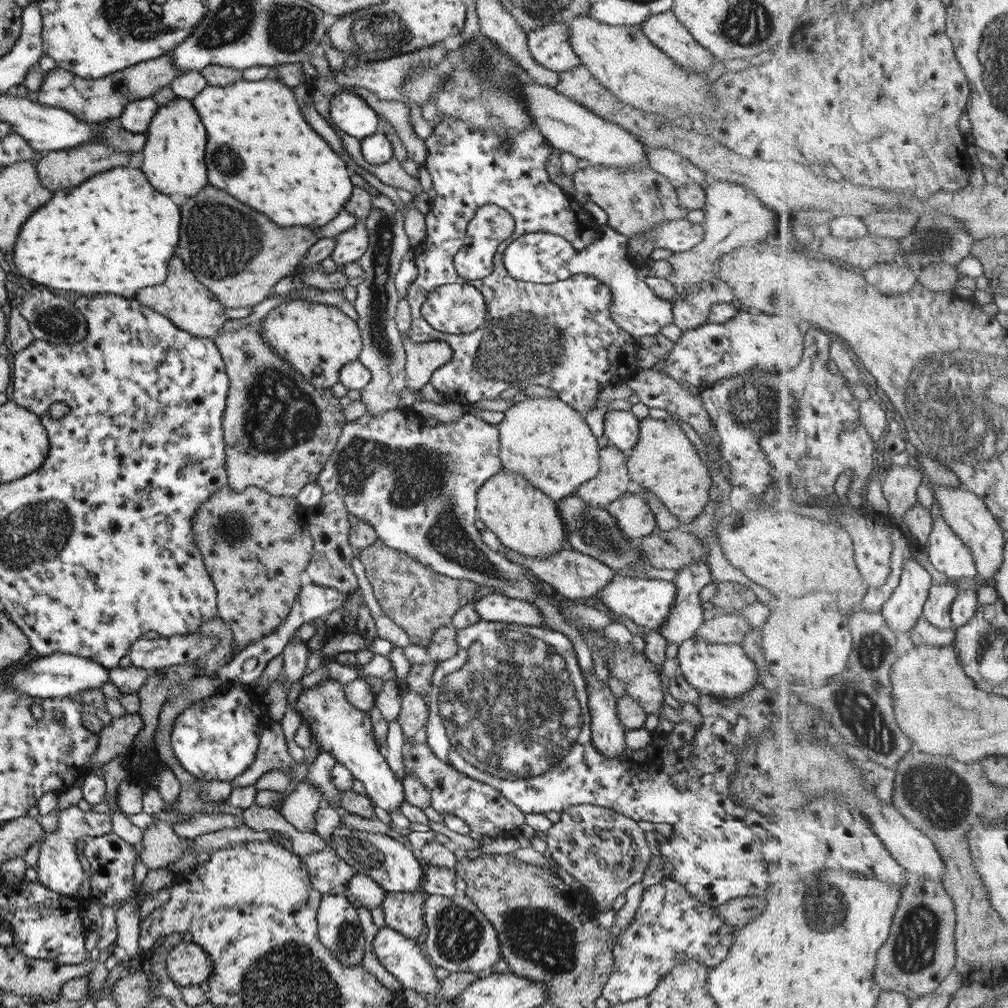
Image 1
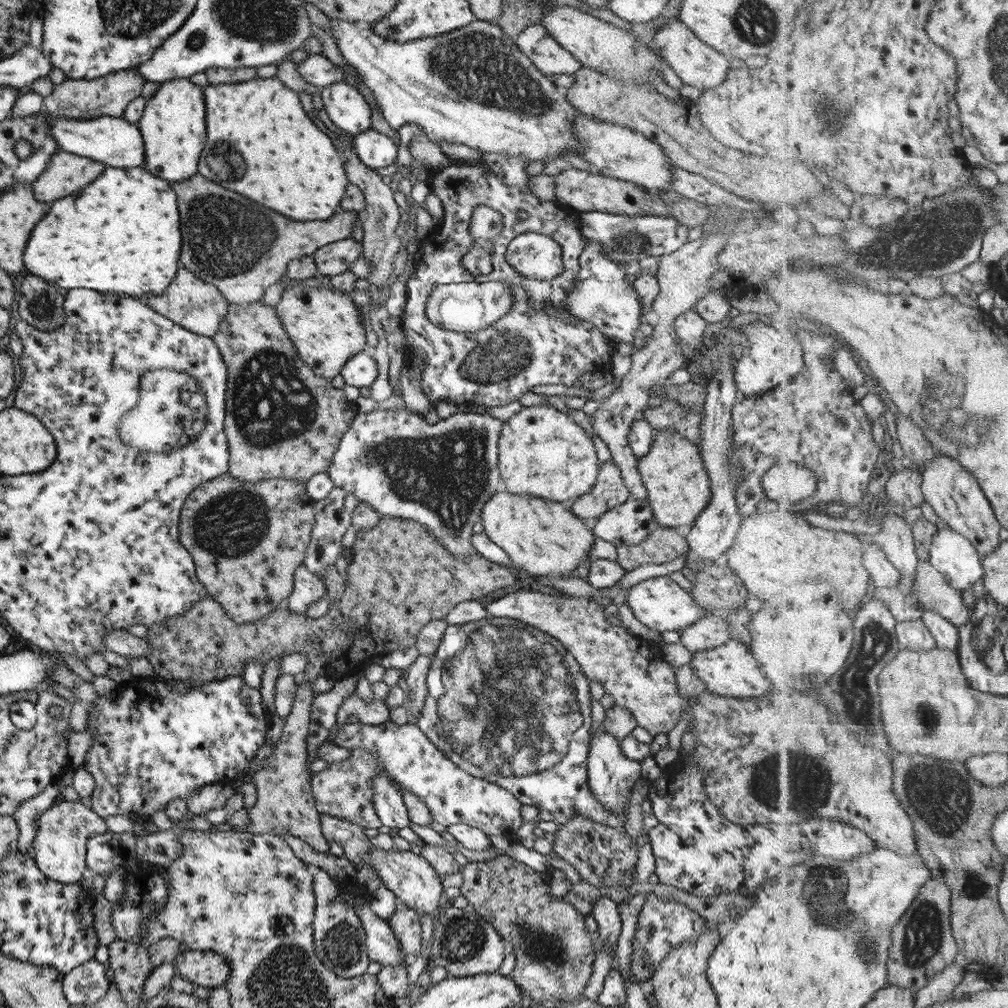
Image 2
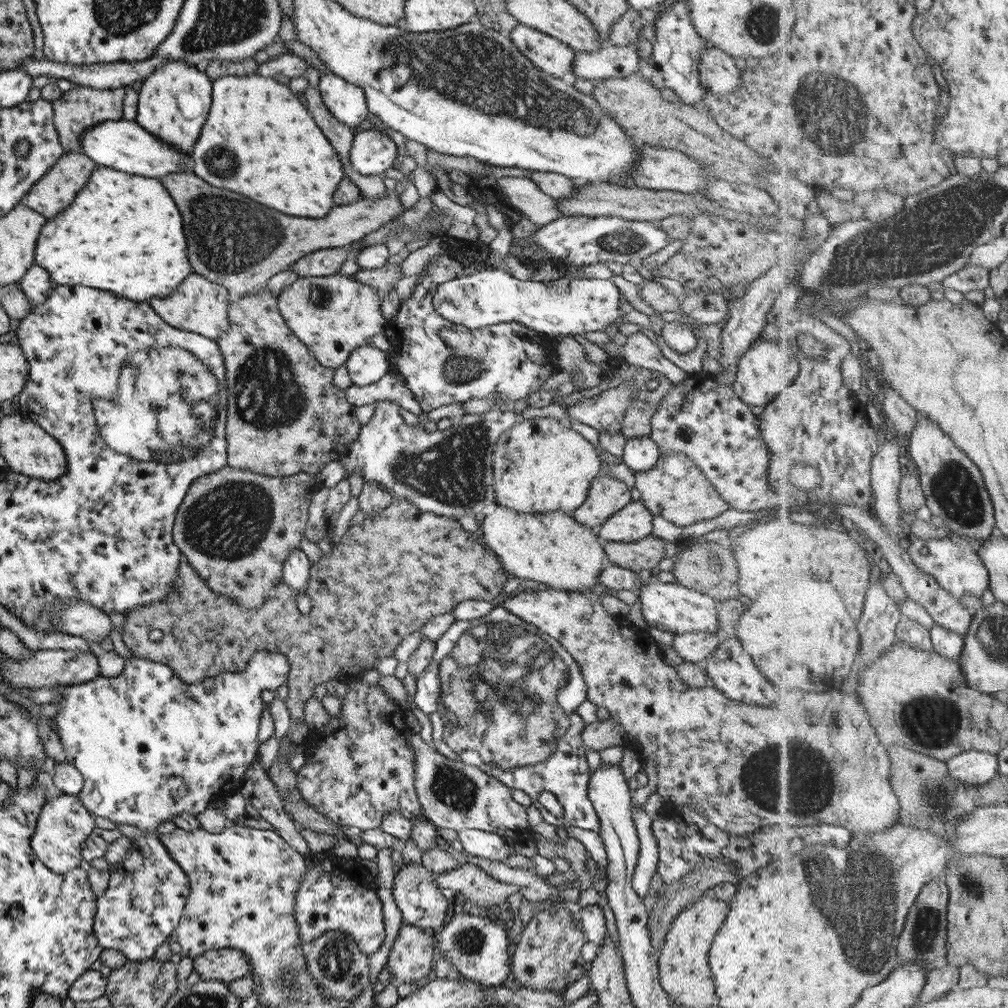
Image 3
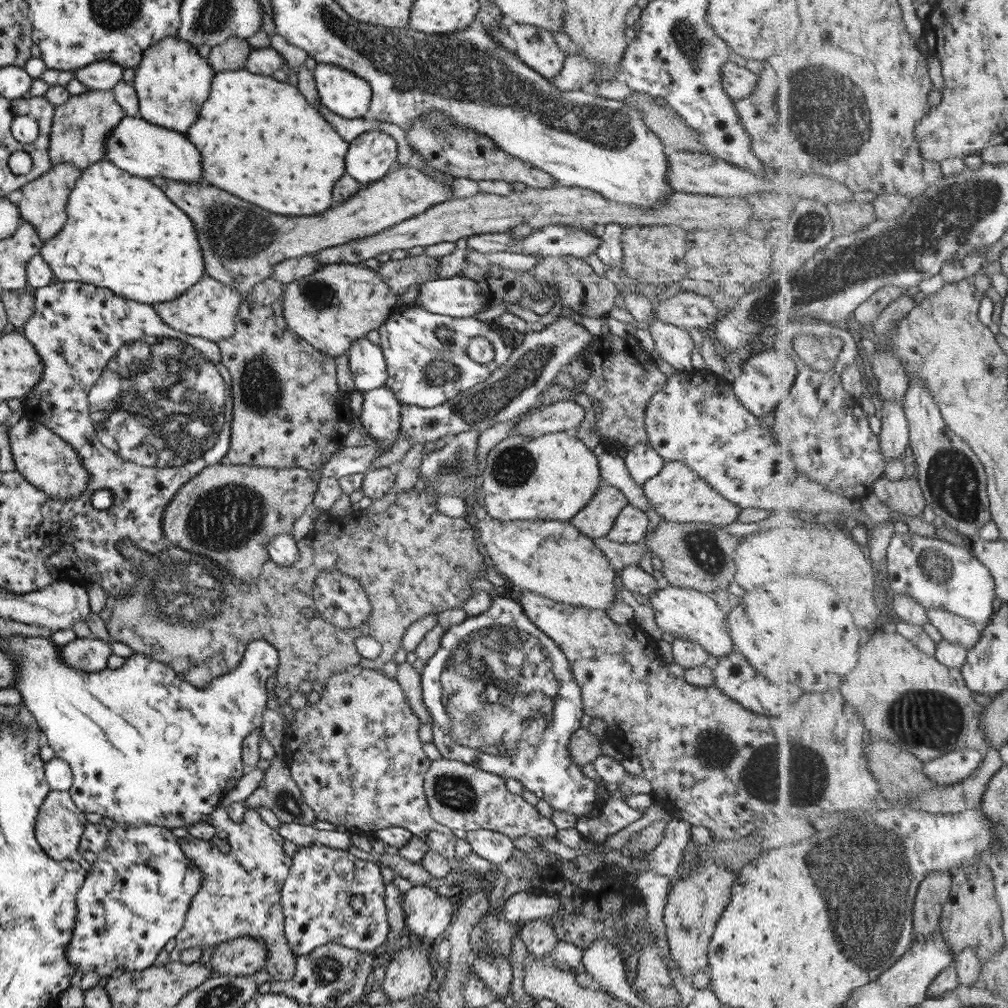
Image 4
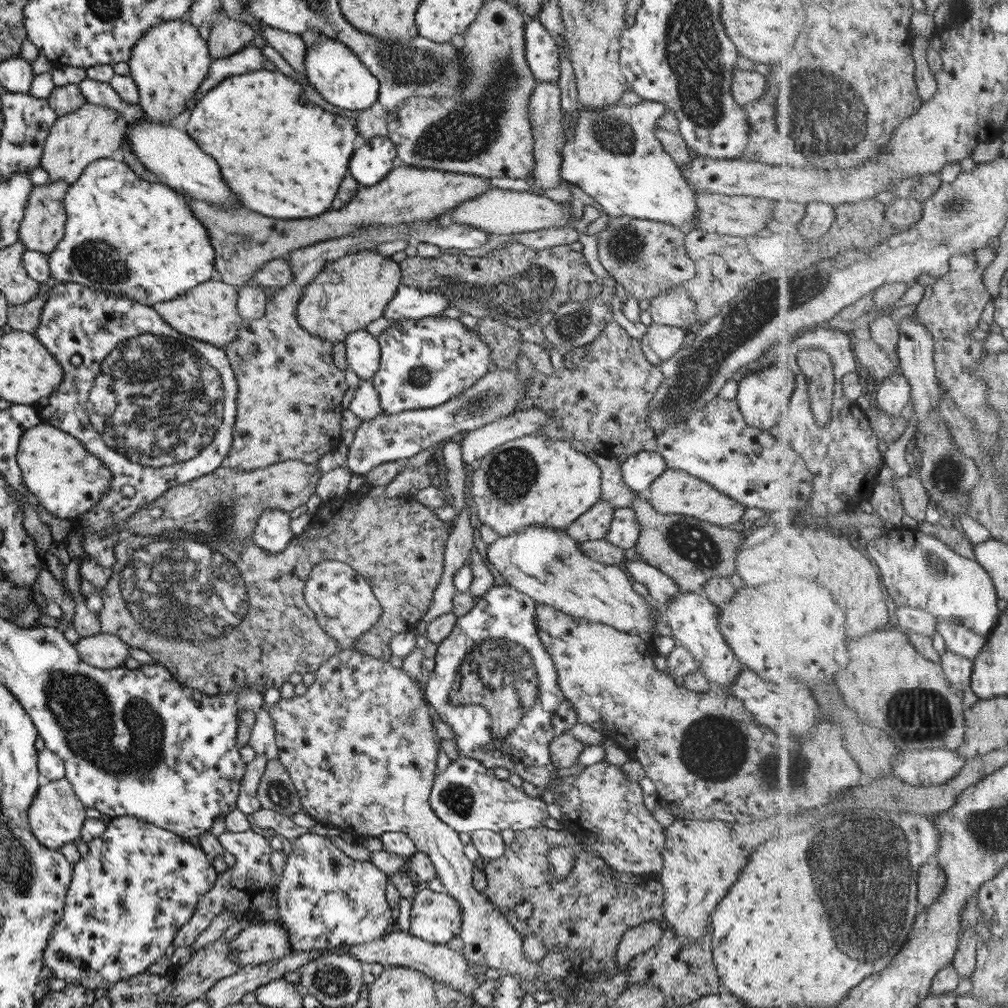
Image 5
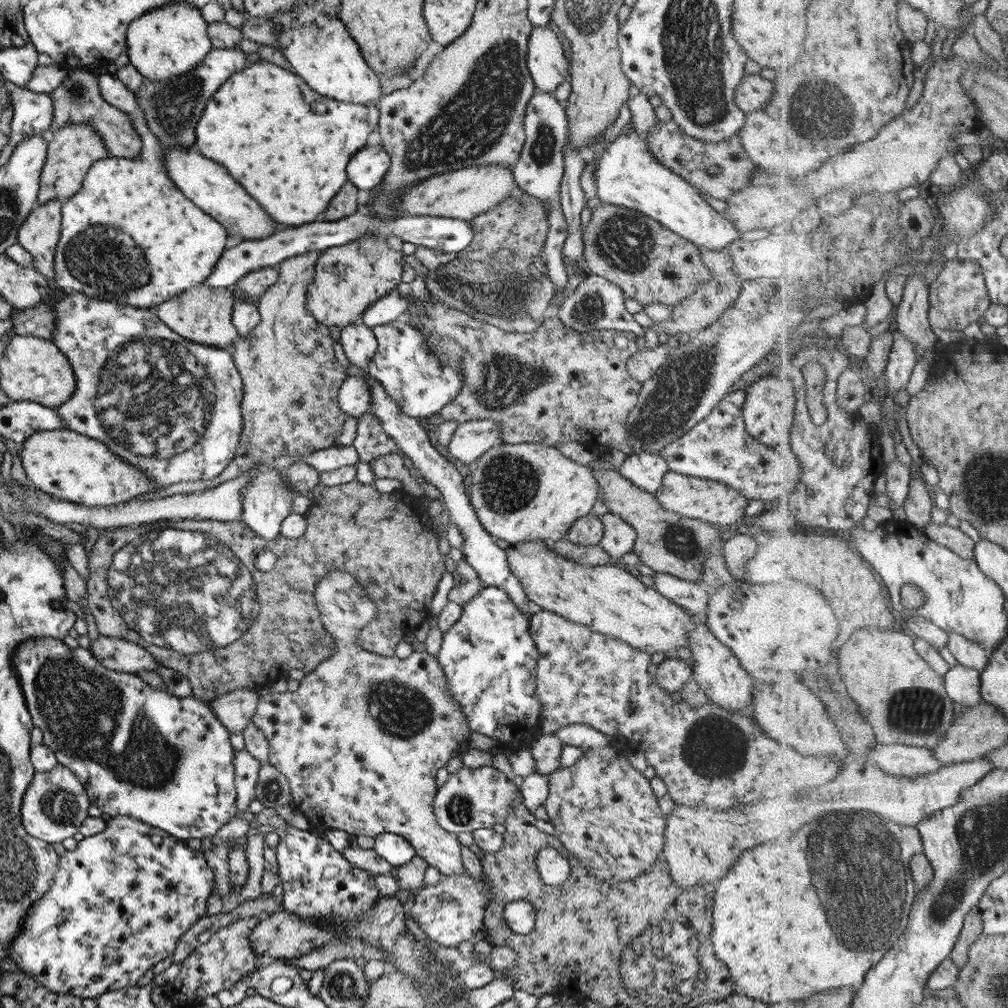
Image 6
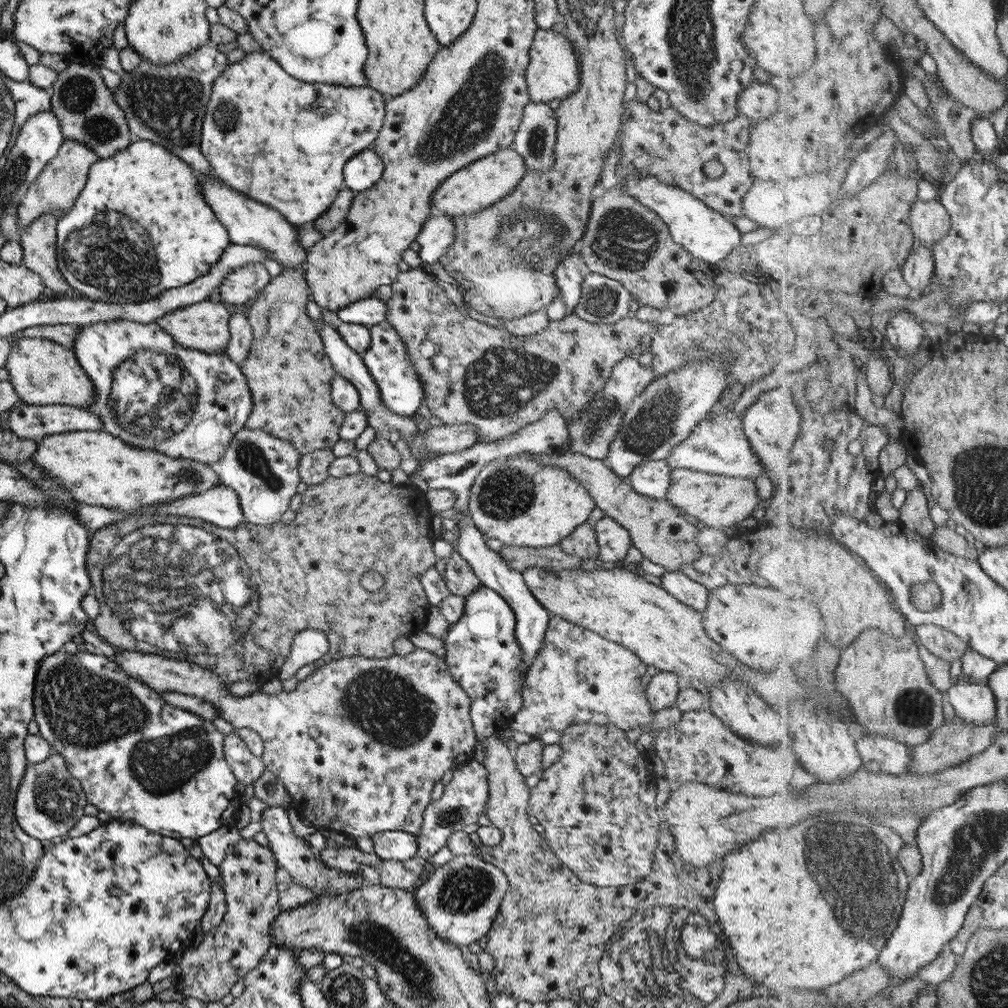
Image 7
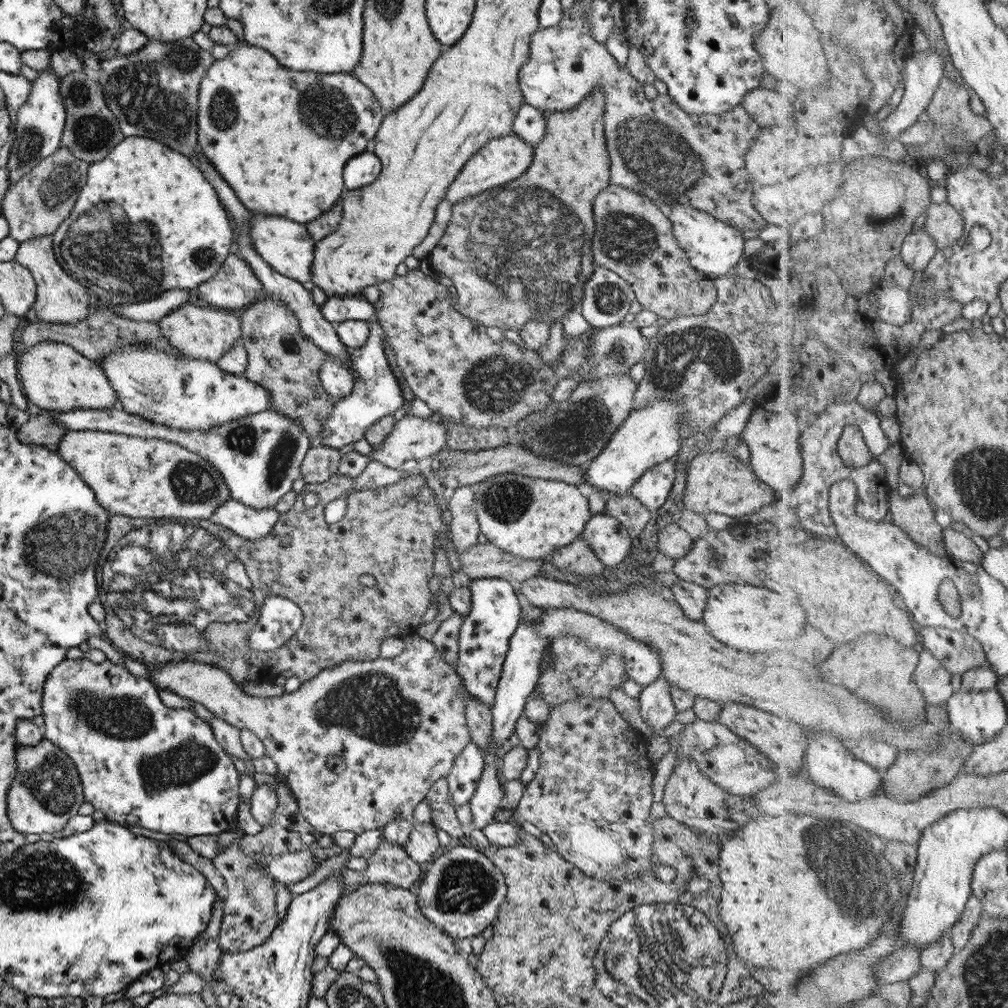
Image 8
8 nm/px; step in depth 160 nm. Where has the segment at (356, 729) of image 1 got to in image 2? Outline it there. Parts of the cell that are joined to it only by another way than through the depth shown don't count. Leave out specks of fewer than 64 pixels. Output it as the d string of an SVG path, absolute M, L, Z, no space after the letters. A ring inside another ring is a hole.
M379 773L372 780L372 805L380 825L390 828L402 829L409 826L408 816L402 799L402 793L392 785L390 778L385 773Z

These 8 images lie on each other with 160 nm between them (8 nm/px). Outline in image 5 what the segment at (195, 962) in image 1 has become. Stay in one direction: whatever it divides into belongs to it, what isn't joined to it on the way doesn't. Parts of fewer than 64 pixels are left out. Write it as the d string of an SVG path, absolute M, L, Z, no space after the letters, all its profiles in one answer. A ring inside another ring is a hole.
M252 922L229 942L229 959L239 966L261 965L291 953L287 929L275 922Z

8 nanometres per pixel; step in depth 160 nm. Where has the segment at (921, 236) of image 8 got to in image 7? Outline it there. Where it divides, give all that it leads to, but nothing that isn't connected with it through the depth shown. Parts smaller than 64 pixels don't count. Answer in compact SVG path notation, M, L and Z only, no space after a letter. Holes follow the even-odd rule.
M919 245L911 258L904 264L904 279L913 290L913 297L928 291L933 274L936 274L936 260L932 246Z

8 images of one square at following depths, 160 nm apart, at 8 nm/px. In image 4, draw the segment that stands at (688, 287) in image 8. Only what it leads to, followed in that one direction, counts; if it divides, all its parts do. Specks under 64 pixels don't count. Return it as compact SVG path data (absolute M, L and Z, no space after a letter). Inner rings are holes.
M633 225L623 228L620 237L620 248L622 250L622 268L629 278L634 278L641 283L664 284L675 288L677 282L686 278L687 267L683 262L683 254L686 251L686 230L679 225Z

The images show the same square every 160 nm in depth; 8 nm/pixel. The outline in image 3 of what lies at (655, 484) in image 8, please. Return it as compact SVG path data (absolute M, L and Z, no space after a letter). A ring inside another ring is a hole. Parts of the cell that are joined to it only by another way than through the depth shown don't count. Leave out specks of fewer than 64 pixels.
M640 436L626 439L620 457L622 464L636 473L651 470L659 455L657 445L648 436Z

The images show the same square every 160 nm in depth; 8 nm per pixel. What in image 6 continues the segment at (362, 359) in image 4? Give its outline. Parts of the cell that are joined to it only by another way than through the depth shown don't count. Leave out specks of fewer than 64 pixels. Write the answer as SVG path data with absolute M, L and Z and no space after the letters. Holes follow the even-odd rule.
M358 321L341 327L338 341L349 364L365 370L376 352L376 340L368 326Z

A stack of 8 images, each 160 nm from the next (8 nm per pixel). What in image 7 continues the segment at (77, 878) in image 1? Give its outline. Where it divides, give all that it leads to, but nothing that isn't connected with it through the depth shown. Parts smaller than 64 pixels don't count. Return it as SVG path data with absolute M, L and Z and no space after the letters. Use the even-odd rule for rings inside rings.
M51 752L43 762L26 763L24 775L16 790L14 818L21 830L34 840L51 840L66 837L80 816L86 796L80 782L66 769L63 757Z

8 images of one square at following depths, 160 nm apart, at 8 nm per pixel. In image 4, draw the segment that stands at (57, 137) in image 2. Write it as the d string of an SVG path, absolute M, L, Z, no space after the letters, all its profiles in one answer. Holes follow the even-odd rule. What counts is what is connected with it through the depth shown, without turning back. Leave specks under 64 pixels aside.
M125 115L119 120L117 126L107 135L104 144L104 156L111 164L120 168L123 172L127 172L131 176L147 179L149 177L163 177L174 181L191 182L201 181L201 155L199 151L186 139L186 135L169 129L161 128L153 124L149 124L141 117L133 117Z

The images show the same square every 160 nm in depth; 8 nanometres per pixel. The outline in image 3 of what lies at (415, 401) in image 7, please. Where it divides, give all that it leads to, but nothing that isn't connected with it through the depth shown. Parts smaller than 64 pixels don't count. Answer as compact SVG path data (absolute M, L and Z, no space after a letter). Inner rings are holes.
M450 251L432 257L420 272L411 295L400 302L394 318L383 328L390 347L386 352L388 368L403 378L421 412L441 406L465 403L469 399L485 399L497 393L506 404L527 397L554 370L547 364L547 347L554 337L543 337L519 323L497 323L469 330L441 318L432 307L432 296L439 283L449 282L473 272L475 266L466 259L459 260ZM443 328L443 340L437 331Z

